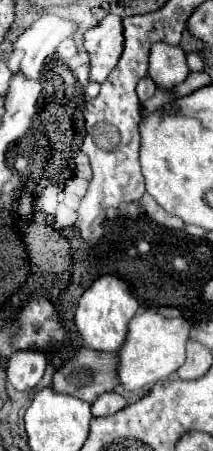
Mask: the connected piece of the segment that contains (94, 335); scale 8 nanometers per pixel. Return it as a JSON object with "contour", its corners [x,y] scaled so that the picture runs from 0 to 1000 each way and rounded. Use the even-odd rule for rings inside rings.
{"contour":[[[469,612],[366,665],[357,683],[357,727],[413,772],[479,776],[479,780],[554,780],[592,754],[601,741],[601,714],[648,692],[657,672],[624,652],[610,636],[573,625],[554,612]]]}

